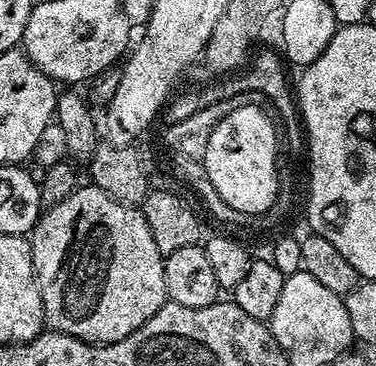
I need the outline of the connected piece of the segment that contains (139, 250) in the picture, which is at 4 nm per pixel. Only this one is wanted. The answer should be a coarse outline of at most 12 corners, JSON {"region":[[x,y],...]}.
{"region":[[94,184],[29,234],[53,332],[111,345],[167,304],[141,208]]}

